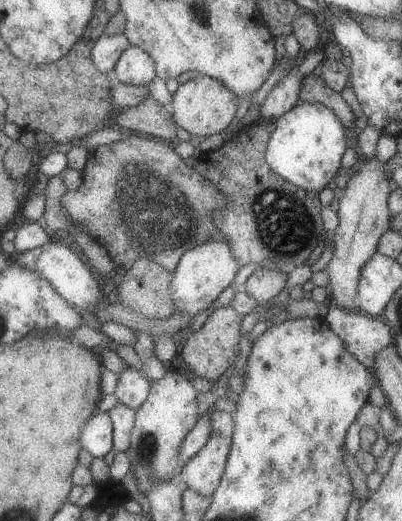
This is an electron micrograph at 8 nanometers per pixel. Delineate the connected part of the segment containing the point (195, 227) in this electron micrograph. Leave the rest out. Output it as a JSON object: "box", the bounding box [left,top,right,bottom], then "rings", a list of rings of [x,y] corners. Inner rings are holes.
{"box":[61,135,229,275],"rings":[[[126,135],[125,139],[118,142],[112,142],[104,146],[96,146],[96,148],[90,149],[87,152],[86,164],[81,172],[82,183],[75,190],[66,190],[66,192],[62,195],[61,205],[64,206],[66,212],[69,214],[69,220],[74,226],[76,226],[77,223],[82,222],[82,220],[85,224],[87,224],[88,233],[105,248],[107,254],[111,258],[115,266],[116,275],[119,275],[120,272],[128,271],[130,266],[132,266],[133,261],[135,261],[138,257],[152,259],[172,274],[175,266],[177,265],[178,259],[187,250],[194,248],[196,245],[201,245],[206,241],[225,241],[223,234],[213,225],[211,216],[214,209],[217,209],[218,207],[225,207],[229,201],[206,178],[200,176],[200,174],[198,174],[196,170],[193,170],[192,167],[189,168],[186,166],[183,160],[180,159],[180,156],[178,156],[173,149],[173,144],[166,141],[158,140],[158,138],[155,137],[150,140],[149,138],[138,135]],[[104,235],[108,235],[106,238],[110,243],[103,242],[105,238]]]}

